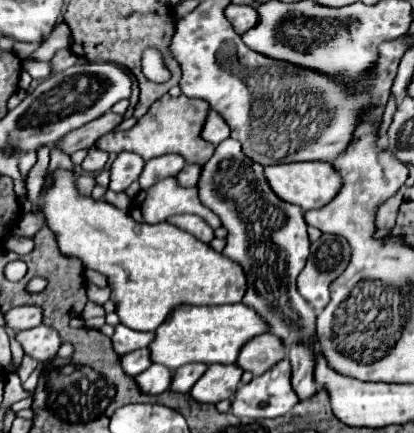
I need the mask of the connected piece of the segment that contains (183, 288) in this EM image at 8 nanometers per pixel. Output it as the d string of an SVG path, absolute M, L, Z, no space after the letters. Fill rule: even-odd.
M54 170L48 172L46 178L52 178L52 184L42 192L40 206L46 226L56 236L58 250L62 252L62 256L78 258L84 268L106 274L112 288L112 300L116 302L116 314L120 316L120 322L124 326L140 332L154 332L176 306L216 306L236 304L242 300L246 292L246 274L242 266L228 256L216 252L210 244L196 240L190 232L184 232L168 222L136 222L130 214L106 200L82 196L76 188L76 172L72 170Z

